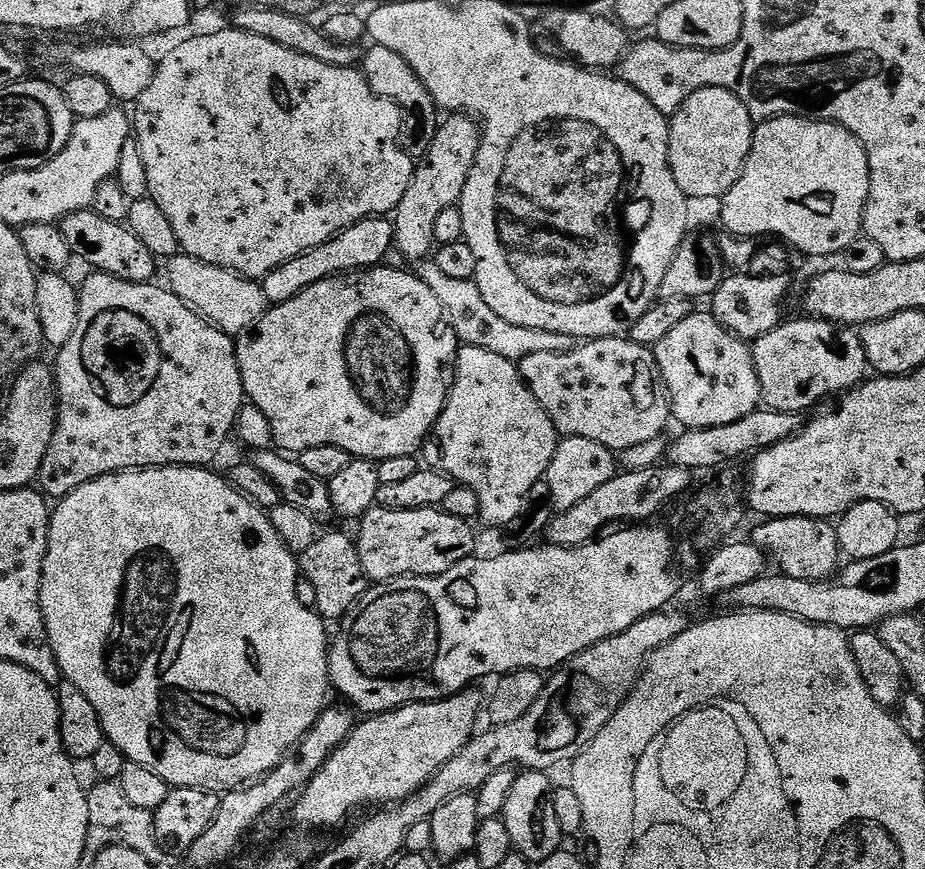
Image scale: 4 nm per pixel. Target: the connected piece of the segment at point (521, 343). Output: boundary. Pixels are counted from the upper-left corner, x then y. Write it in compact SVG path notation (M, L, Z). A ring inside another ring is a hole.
M433 262L419 265L418 275L421 280L434 290L434 298L442 302L442 310L454 330L457 341L465 348L490 350L490 354L498 354L498 358L506 358L519 362L522 358L530 358L530 354L562 354L577 351L577 337L570 334L558 334L550 330L538 330L526 326L514 326L514 322L506 322L506 318L498 318L490 306L486 306L486 298L478 290L475 279L463 280L450 278L442 274Z

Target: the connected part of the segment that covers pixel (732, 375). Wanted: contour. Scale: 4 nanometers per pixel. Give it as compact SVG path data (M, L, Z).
M689 311L688 316L682 318L682 322L678 322L678 326L674 326L674 330L670 330L670 334L666 334L666 338L662 338L662 342L658 342L654 346L654 351L656 353L656 365L660 367L664 385L668 387L668 399L672 401L672 414L675 423L684 424L680 426L683 426L685 429L730 426L730 422L738 422L738 418L746 418L746 414L757 411L757 409L761 407L762 397L760 395L760 383L758 382L758 370L754 366L751 347L749 347L745 341L741 340L739 336L734 335L733 332L725 330L725 328L717 322L716 317L712 315L711 311Z

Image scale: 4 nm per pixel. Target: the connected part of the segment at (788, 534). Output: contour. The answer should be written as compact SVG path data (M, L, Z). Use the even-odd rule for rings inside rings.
M782 516L768 518L753 530L751 543L762 549L765 557L776 559L783 575L803 580L827 580L841 567L842 553L836 529L828 520L815 520L809 516Z

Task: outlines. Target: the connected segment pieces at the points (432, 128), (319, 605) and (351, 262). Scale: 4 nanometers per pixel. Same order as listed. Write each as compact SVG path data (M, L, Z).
M372 44L369 49L362 56L362 71L366 82L370 90L374 90L374 94L394 102L400 108L400 113L404 116L404 126L400 129L400 148L412 161L418 162L434 142L434 134L442 123L441 113L430 90L426 90L422 78L414 74L410 62L406 62L402 54L394 54L394 50L386 50L386 46L381 44Z
M344 532L317 535L314 546L299 553L298 568L303 579L305 576L312 587L312 596L316 599L315 611L328 622L336 622L347 616L370 587L368 576L362 570L362 562L358 558L356 541Z
M391 219L359 220L357 224L342 230L334 238L322 242L322 246L304 252L298 258L278 266L269 276L265 276L262 281L264 297L272 306L282 302L290 302L290 298L302 294L302 290L306 290L323 280L328 280L332 276L383 265L387 261L388 253L393 251L393 248L394 224Z

